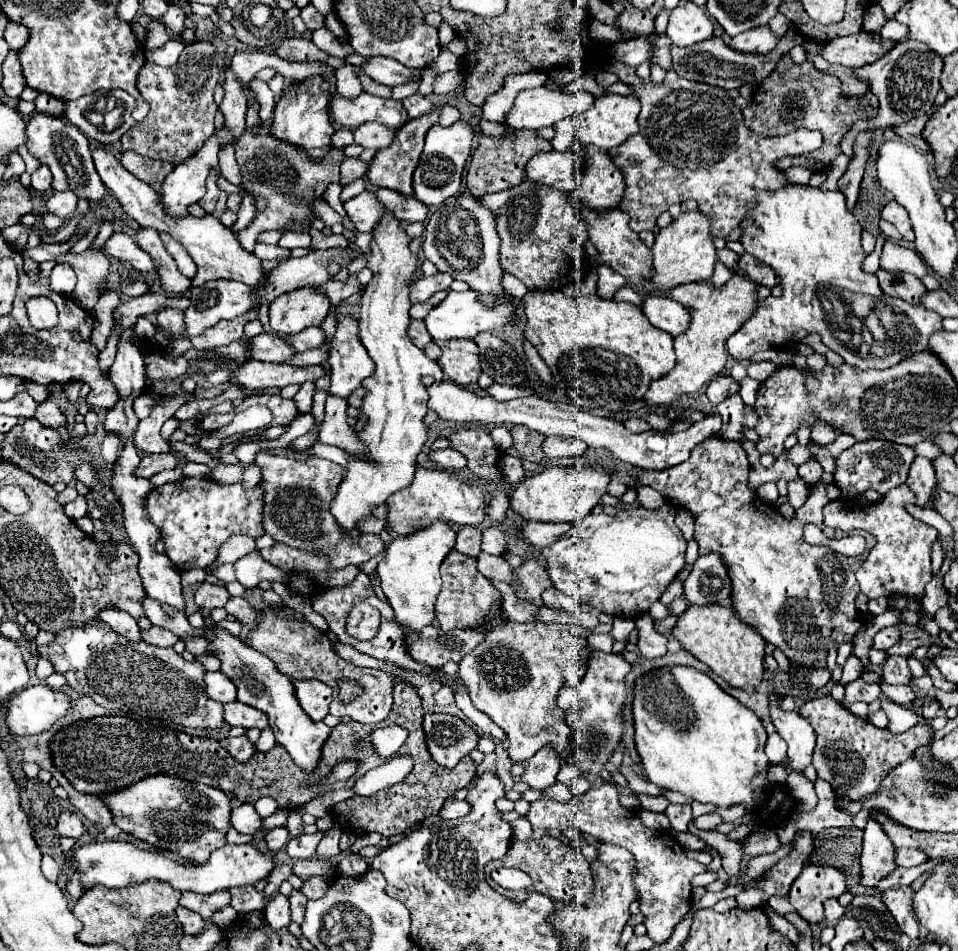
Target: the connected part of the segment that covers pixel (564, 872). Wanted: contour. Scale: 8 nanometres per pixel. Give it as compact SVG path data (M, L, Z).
M542 836L540 840L526 840L526 842L520 842L520 840L512 840L510 844L510 850L506 852L504 858L500 860L492 860L486 864L486 878L490 882L490 886L495 890L498 890L502 895L516 900L516 902L522 902L528 898L528 894L532 890L509 890L502 889L491 878L491 873L494 868L498 866L512 866L512 868L520 868L522 872L526 872L530 878L532 878L532 890L534 892L540 892L540 894L546 894L548 898L556 900L556 902L572 902L574 898L588 898L592 892L594 892L594 878L592 878L592 870L588 866L588 862L584 860L582 852L576 850L576 848L570 848L570 844L558 840L558 838L552 838L552 836Z

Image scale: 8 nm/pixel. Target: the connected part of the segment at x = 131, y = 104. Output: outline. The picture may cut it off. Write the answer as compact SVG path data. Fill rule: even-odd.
M98 90L94 94L68 102L66 118L70 124L80 128L80 132L86 138L108 146L108 144L118 142L136 124L136 120L132 118L134 108L136 108L136 98L124 90ZM114 106L124 108L124 122L116 130L106 132L104 114L106 114L106 110L110 110Z

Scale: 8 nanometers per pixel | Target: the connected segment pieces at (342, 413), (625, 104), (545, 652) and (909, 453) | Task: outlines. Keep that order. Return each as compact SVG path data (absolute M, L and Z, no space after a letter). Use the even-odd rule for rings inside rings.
M334 394L326 396L326 418L322 422L318 440L342 450L352 450L352 454L360 454L360 442L356 442L356 434L346 422L346 408L348 404L344 398Z
M620 94L600 96L596 98L596 106L592 106L592 110L586 110L584 114L576 114L576 118L572 118L576 140L580 140L582 144L598 146L602 150L612 150L622 142L626 142L628 136L640 132L638 114L640 114L640 100L636 96L620 96Z
M506 620L502 626L492 628L486 634L484 642L480 642L480 646L476 646L472 654L466 654L462 662L458 664L458 676L466 682L472 704L506 732L510 742L508 754L514 762L532 758L546 744L554 748L558 758L564 758L564 754L568 752L570 730L564 718L564 710L556 706L556 696L562 686L560 658L576 658L578 644L586 642L588 632L590 630L576 624L546 624L546 622L518 624L518 622Z
M864 440L856 442L852 448L844 450L836 458L836 472L834 472L834 484L840 488L842 498L854 498L856 494L866 492L868 488L886 494L888 490L904 484L908 480L910 464L916 458L916 452L912 446L888 442L888 440Z

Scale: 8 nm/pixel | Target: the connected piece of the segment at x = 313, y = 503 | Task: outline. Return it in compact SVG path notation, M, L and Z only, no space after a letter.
M258 454L256 462L262 466L262 486L264 486L264 530L276 542L284 542L292 548L306 552L324 550L330 558L330 568L344 568L348 564L360 566L370 558L384 552L384 540L376 534L364 534L360 542L344 542L344 534L334 530L334 518L328 510L332 494L340 478L344 478L344 468L330 460L320 460L312 456L308 462L294 462L284 456Z

